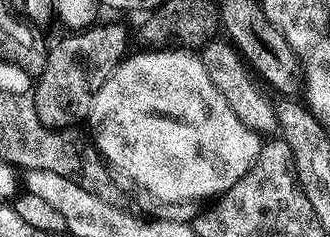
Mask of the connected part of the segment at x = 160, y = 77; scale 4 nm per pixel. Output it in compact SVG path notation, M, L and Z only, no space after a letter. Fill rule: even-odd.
M185 49L142 52L132 52L124 57L95 92L87 121L99 156L116 174L124 173L133 184L139 185L135 187L154 197L156 202L179 205L182 201L218 198L253 167L261 148L260 134L245 127L245 123L233 115L233 107L225 103L225 95L213 87L213 79L209 79L209 71L205 71L202 56ZM171 145L183 150L174 153Z

